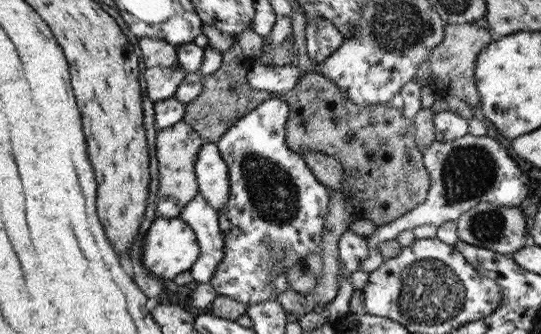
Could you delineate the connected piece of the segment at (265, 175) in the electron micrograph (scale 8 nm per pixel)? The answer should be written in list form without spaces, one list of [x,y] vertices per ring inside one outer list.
[[[275,97],[263,100],[250,112],[240,117],[235,123],[232,123],[215,143],[224,164],[228,167],[228,187],[230,187],[230,190],[228,190],[228,202],[224,202],[224,208],[217,213],[218,230],[222,237],[222,253],[224,253],[224,256],[220,258],[220,262],[218,262],[218,266],[216,266],[216,270],[214,270],[214,274],[212,274],[209,283],[210,286],[214,288],[217,295],[228,296],[233,300],[244,302],[247,305],[270,299],[272,280],[272,278],[270,278],[270,269],[272,269],[270,268],[270,265],[274,263],[274,259],[278,259],[278,254],[276,254],[278,249],[280,249],[280,262],[278,263],[284,265],[284,269],[288,270],[292,265],[295,265],[300,262],[302,258],[308,256],[310,251],[320,251],[320,246],[322,246],[322,242],[320,242],[320,233],[322,233],[322,229],[324,229],[326,207],[328,207],[328,199],[330,199],[330,196],[328,196],[328,189],[312,176],[312,172],[311,170],[308,170],[308,167],[303,161],[303,157],[298,153],[290,151],[288,146],[284,143],[284,122],[286,121],[287,115],[288,107],[282,98]]]

